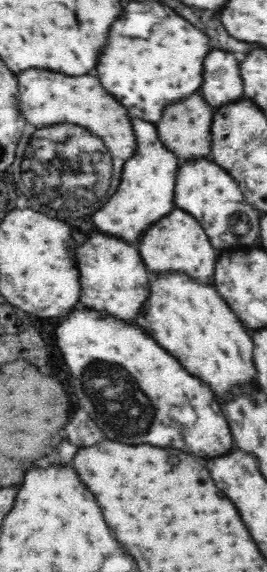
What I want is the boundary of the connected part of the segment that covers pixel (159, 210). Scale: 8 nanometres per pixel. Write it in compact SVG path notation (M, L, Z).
M134 118L132 124L138 140L138 150L124 163L118 190L108 199L108 204L92 216L94 226L100 232L108 236L120 236L122 240L128 240L128 244L140 240L140 236L148 228L174 210L176 177L179 171L178 157L168 151L158 139L156 126L138 118Z

